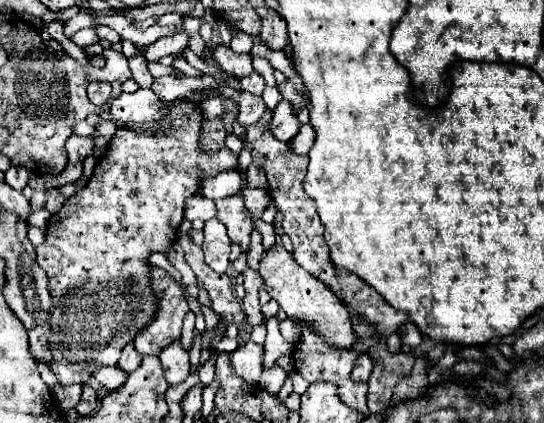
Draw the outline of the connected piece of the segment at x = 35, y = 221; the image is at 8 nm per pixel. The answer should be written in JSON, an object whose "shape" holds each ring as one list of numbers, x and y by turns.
{"shape":[[39,210,39,212,31,212,27,224,29,226,35,226,35,228,45,228,47,226,47,220,49,220,49,212,47,210]]}

